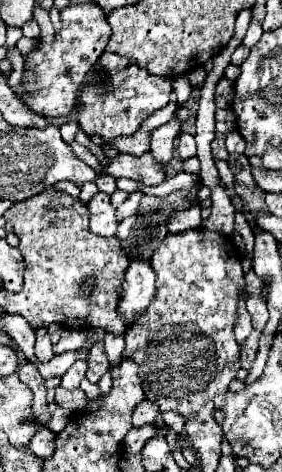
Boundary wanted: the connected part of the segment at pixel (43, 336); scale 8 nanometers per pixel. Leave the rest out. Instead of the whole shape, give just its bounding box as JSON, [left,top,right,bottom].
[34,328,54,362]

